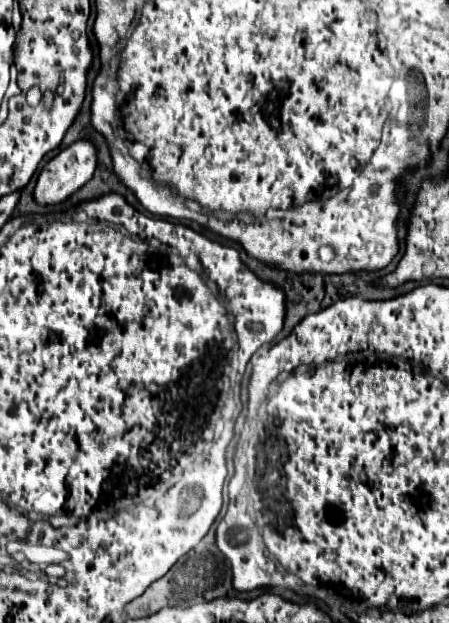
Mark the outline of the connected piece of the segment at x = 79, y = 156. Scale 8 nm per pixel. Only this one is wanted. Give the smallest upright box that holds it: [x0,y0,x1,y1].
[34,140,96,206]

